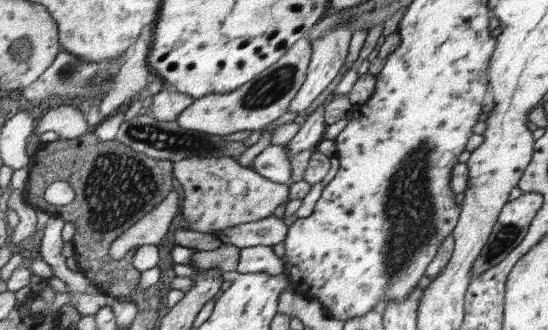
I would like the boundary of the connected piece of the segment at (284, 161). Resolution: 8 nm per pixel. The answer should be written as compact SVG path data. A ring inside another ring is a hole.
M286 144L267 146L253 158L250 168L274 183L291 184L292 165Z

